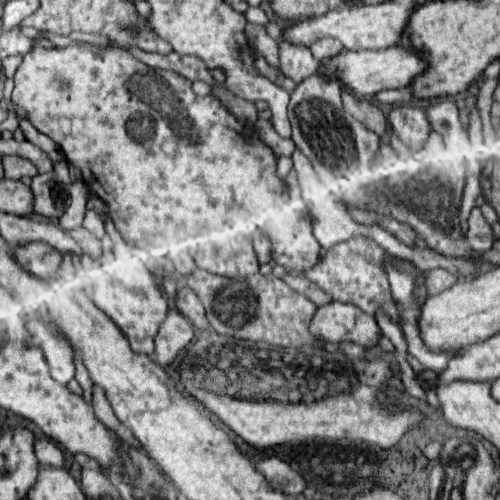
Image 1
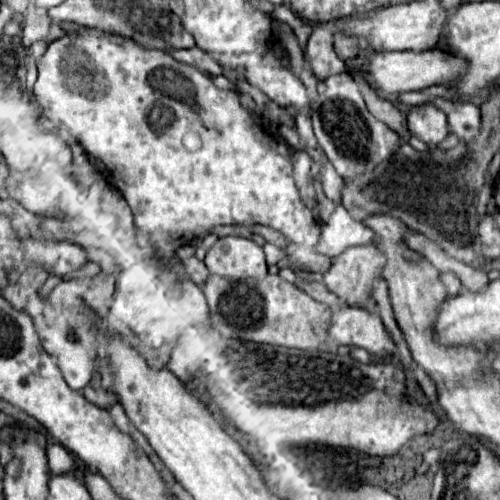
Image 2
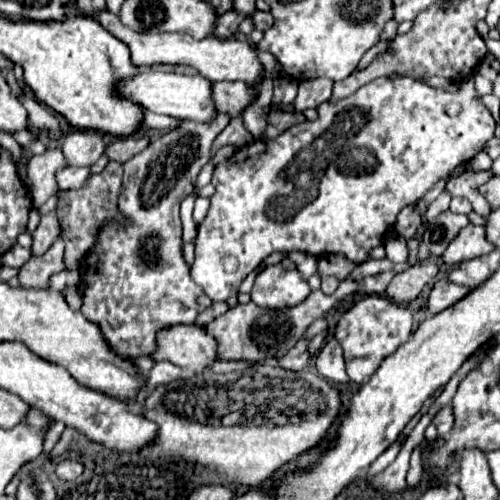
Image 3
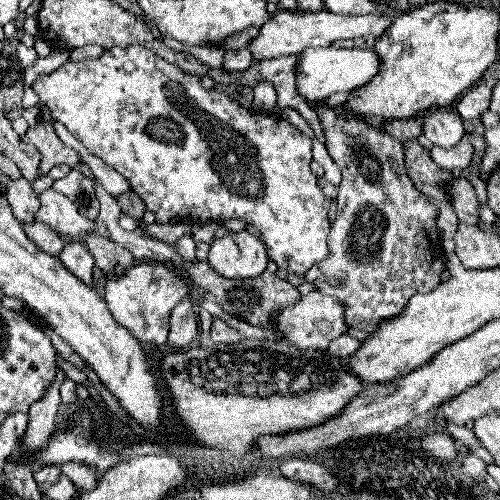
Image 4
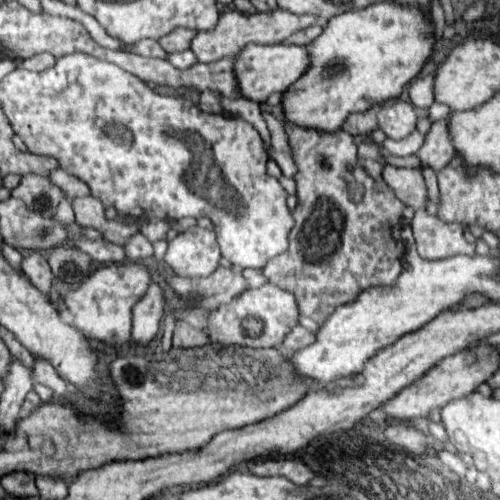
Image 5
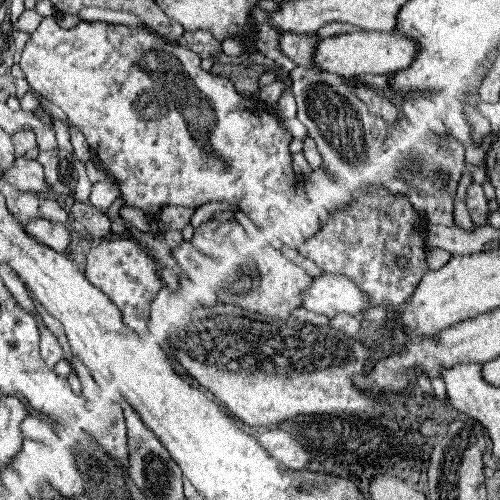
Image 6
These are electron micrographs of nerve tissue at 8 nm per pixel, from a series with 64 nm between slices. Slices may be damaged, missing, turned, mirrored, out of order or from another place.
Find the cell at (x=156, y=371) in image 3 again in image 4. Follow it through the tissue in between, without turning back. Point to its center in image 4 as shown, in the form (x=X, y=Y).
(x=344, y=345)

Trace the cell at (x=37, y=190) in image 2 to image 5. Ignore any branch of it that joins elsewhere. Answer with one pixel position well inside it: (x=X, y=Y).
(x=21, y=229)

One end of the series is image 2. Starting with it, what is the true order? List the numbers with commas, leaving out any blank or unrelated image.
2, 1, 6, 3, 4, 5

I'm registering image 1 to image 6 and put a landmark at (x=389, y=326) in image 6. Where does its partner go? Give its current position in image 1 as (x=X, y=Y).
(x=389, y=348)

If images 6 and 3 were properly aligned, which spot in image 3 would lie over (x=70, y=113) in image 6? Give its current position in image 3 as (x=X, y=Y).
(x=440, y=175)

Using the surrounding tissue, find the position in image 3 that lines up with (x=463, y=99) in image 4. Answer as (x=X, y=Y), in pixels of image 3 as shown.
(x=59, y=122)

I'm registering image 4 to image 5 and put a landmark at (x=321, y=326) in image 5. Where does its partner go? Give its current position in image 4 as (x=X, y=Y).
(x=359, y=332)

